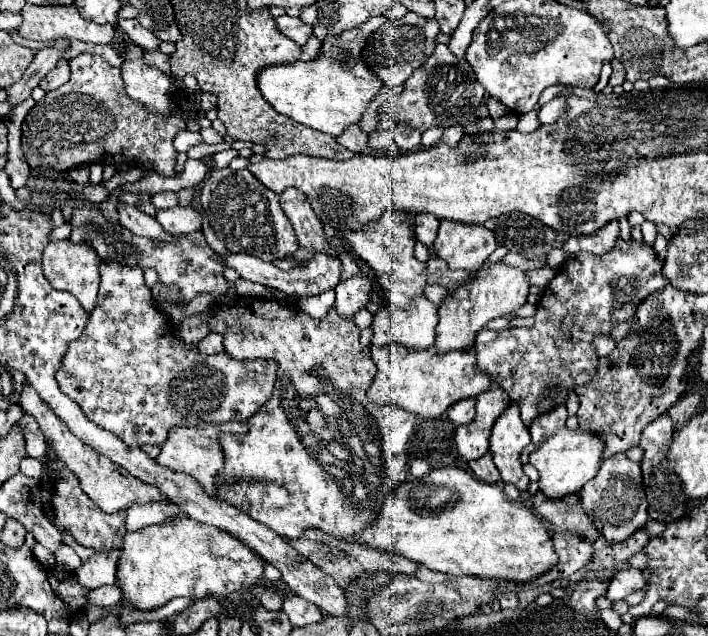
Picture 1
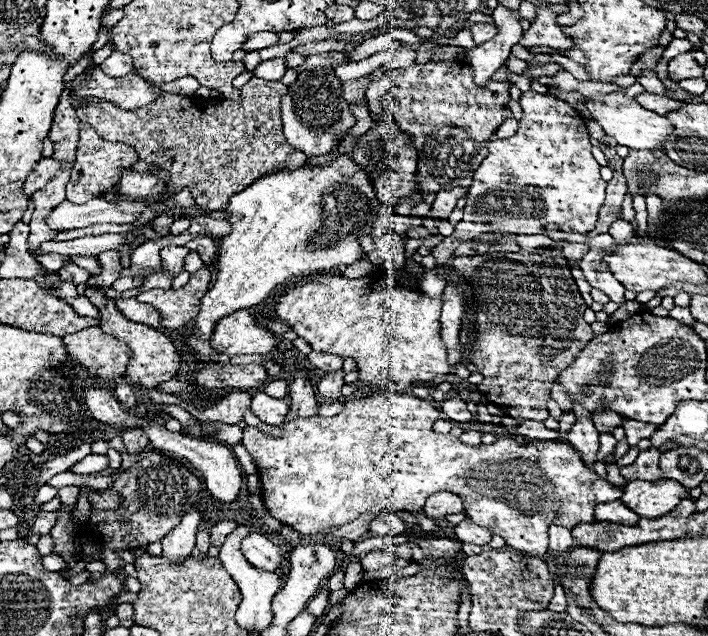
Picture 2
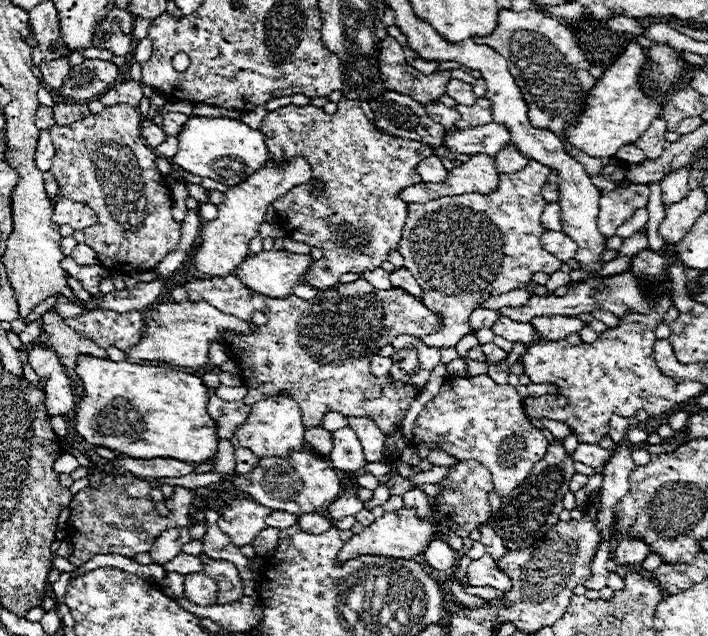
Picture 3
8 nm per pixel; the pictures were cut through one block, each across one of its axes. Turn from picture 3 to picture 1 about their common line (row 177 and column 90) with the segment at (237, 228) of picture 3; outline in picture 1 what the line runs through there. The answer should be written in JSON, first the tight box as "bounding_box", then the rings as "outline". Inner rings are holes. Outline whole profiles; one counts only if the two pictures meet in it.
{"bounding_box":[42,240,100,312],"outline":[[[70,240],[50,242],[42,256],[42,270],[44,270],[46,280],[56,290],[66,290],[66,292],[74,294],[86,312],[94,310],[94,306],[96,306],[96,294],[98,294],[98,284],[100,284],[98,264],[100,264],[100,258],[94,250],[90,250],[90,246],[72,244]]]}

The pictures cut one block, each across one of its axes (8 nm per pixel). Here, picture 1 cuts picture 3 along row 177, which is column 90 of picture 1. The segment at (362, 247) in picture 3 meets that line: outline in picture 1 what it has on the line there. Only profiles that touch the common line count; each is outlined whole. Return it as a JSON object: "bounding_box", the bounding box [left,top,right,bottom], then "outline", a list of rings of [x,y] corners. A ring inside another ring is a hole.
{"bounding_box":[56,260,278,448],"outline":[[[104,260],[100,264],[100,290],[98,290],[98,302],[96,302],[96,308],[90,312],[90,318],[88,318],[88,326],[86,330],[80,334],[78,340],[74,340],[70,346],[68,346],[68,352],[66,352],[66,358],[62,360],[62,366],[58,368],[56,372],[56,380],[60,384],[60,390],[64,394],[68,394],[72,400],[76,400],[80,404],[80,408],[84,410],[84,414],[98,426],[110,430],[112,434],[116,434],[120,440],[124,440],[131,448],[140,447],[144,444],[162,444],[168,436],[168,430],[174,428],[174,426],[196,426],[200,420],[204,422],[216,422],[216,424],[222,424],[222,422],[230,422],[230,420],[238,420],[238,422],[246,422],[252,414],[256,414],[272,396],[272,388],[274,388],[274,380],[276,380],[276,370],[278,370],[278,364],[274,360],[234,360],[230,358],[230,354],[226,352],[218,352],[214,356],[202,356],[196,346],[184,346],[176,340],[174,336],[174,328],[170,322],[166,322],[166,318],[162,316],[162,312],[158,312],[154,308],[154,302],[152,302],[152,294],[150,294],[150,288],[144,284],[144,276],[142,276],[142,270],[138,266],[130,268],[130,266],[122,266],[118,262],[112,262],[112,260]]]}

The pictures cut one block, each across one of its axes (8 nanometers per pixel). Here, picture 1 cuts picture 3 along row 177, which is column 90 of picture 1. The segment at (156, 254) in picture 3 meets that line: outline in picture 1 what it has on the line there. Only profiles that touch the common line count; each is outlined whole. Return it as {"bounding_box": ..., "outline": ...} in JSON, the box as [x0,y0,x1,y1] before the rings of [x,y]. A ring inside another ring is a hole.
{"bounding_box":[22,52,186,176],"outline":[[[82,52],[70,60],[72,78],[54,92],[48,92],[36,106],[26,114],[22,122],[22,150],[30,168],[42,170],[70,170],[78,164],[132,164],[132,162],[152,162],[156,172],[162,176],[174,176],[176,150],[172,146],[174,136],[186,128],[180,116],[156,118],[148,114],[138,102],[134,102],[120,78],[120,68],[110,66],[102,56]]]}

